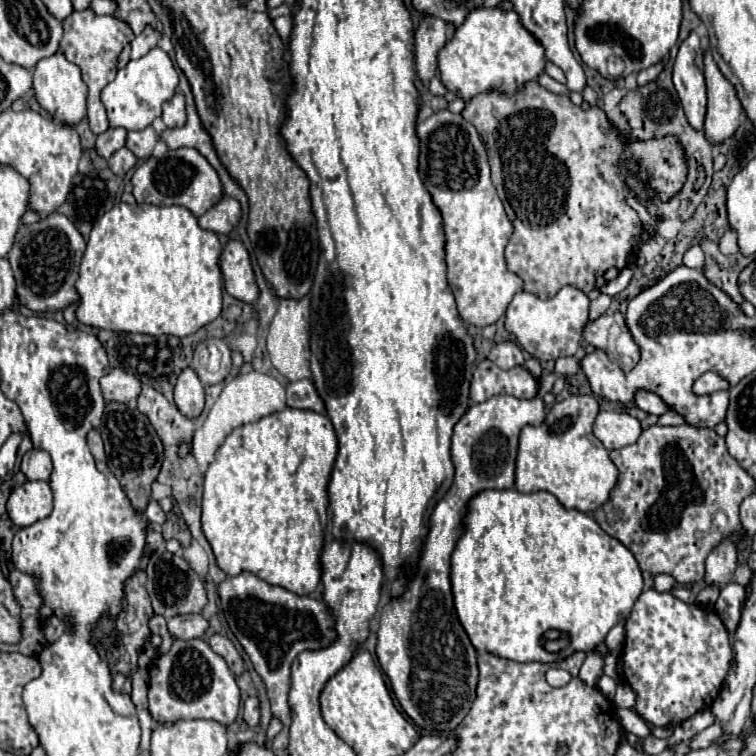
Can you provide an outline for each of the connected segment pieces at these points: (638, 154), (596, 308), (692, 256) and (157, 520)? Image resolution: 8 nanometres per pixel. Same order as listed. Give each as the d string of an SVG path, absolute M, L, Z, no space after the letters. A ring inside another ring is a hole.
M675 138L633 142L627 148L633 160L643 160L643 178L649 178L653 188L659 190L661 200L677 194L685 182L687 166L683 162L683 150Z
M601 294L601 296L599 296L599 298L595 298L595 300L591 300L589 320L593 320L593 318L601 316L601 314L609 308L609 304L611 304L611 298L609 298L609 296L605 296L605 294Z
M691 246L683 258L683 264L693 268L693 270L699 270L703 272L703 266L705 266L705 254L701 250L701 246Z
M149 500L147 508L145 508L145 516L147 516L147 520L149 520L153 526L157 526L157 528L165 522L165 512L161 510L161 506L159 506L155 500Z

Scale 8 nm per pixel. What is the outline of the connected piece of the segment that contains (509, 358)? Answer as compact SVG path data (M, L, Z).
M503 342L503 344L493 346L493 350L489 352L489 360L495 362L503 370L521 366L525 362L523 352L521 352L521 348L515 342Z

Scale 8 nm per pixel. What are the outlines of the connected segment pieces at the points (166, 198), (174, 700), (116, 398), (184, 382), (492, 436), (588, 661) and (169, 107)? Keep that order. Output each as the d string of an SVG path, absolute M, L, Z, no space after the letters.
M179 148L169 150L167 158L147 158L133 174L133 196L139 204L157 204L157 206L171 206L179 204L185 206L193 216L205 214L217 200L223 196L223 188L219 182L217 172L211 164L195 150L195 148Z
M201 638L173 640L167 654L157 656L149 670L149 712L153 720L215 720L231 726L239 714L239 688L227 662Z
M119 368L111 370L107 376L101 378L101 390L107 402L131 402L137 400L141 394L141 382Z
M191 366L183 368L183 372L179 374L177 382L175 382L175 404L177 408L189 416L189 418L197 418L203 410L203 382L199 380L197 372L193 372Z
M495 396L483 404L473 404L467 414L453 428L453 444L451 458L455 464L455 478L445 494L445 498L435 506L431 514L431 530L425 540L425 550L419 560L419 574L409 580L407 592L401 598L393 598L381 616L381 626L377 632L377 658L387 674L391 688L405 710L405 714L423 730L435 734L453 732L463 718L467 716L477 686L477 652L469 642L463 626L455 616L451 582L449 582L449 558L455 548L457 538L461 536L461 518L467 508L467 500L481 490L487 488L513 488L515 484L515 458L517 458L517 440L523 426L543 424L545 420L545 404L541 396L531 400L519 400L515 396Z
M591 650L581 666L579 678L589 686L597 686L597 680L601 676L603 676L603 654L599 650Z
M179 90L163 104L163 122L167 128L181 128L185 124L185 98Z

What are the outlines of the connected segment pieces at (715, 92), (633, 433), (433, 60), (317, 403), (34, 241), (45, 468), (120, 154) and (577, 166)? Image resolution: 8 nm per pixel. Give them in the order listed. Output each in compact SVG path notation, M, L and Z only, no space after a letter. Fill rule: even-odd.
M705 56L705 82L707 82L707 118L705 118L705 136L713 146L719 146L723 140L733 136L739 128L741 104L737 100L735 88L719 72L713 56Z
M601 410L593 422L593 434L597 436L597 440L603 442L607 450L615 450L633 444L641 434L641 424L637 418L625 412L619 414Z
M425 16L415 32L415 68L423 82L429 82L437 72L437 52L447 42L447 22L435 16Z
M297 380L287 386L287 406L311 410L317 414L325 412L325 406L323 406L321 398L317 396L317 390L311 380Z
M53 212L47 218L21 226L13 250L9 252L9 264L17 280L19 302L33 312L57 312L77 300L75 280L81 256L85 252L85 240L73 222Z
M29 450L23 456L21 472L27 476L27 480L45 480L47 482L53 472L53 464L51 464L49 454L43 450Z
M127 148L117 150L117 152L109 158L109 168L111 168L111 172L117 174L117 176L125 176L135 164L137 164L137 158L135 158L133 152L129 152Z
M531 80L531 82L525 82L523 88L511 96L505 96L497 90L489 90L489 92L483 92L483 94L477 94L473 96L471 100L465 102L465 110L463 110L463 118L469 120L483 144L485 144L485 150L489 154L489 164L491 164L491 180L497 188L497 194L505 206L505 212L513 224L513 236L505 248L505 260L507 260L507 268L511 272L515 272L521 280L523 280L523 290L525 292L533 292L537 298L541 300L547 300L547 298L553 298L565 284L569 286L575 286L579 288L581 292L591 292L597 288L601 276L603 276L603 284L607 284L611 278L617 276L617 272L621 272L627 264L627 252L631 252L635 248L635 240L639 236L643 236L643 230L641 230L641 220L637 216L637 212L625 202L625 182L621 178L621 174L613 168L619 164L619 156L623 152L623 146L621 146L621 140L617 136L617 132L607 124L607 118L605 118L605 112L599 110L597 106L591 106L589 110L581 110L579 106L575 106L567 96L563 94L553 94L549 90L545 90L543 86L539 86L539 82Z

